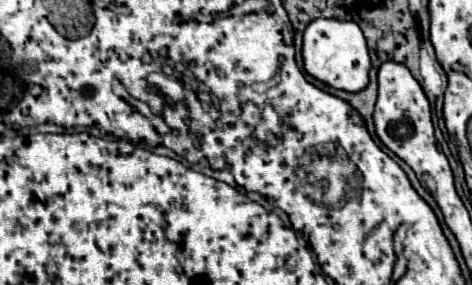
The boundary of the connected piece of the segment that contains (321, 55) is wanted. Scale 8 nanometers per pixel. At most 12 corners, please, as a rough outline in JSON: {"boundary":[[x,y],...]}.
{"boundary":[[314,19],[304,69],[342,91],[368,85],[370,57],[354,21]]}

